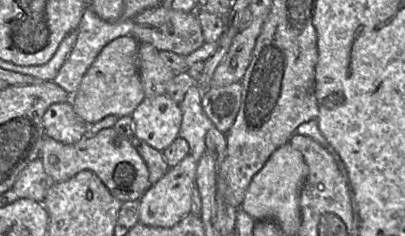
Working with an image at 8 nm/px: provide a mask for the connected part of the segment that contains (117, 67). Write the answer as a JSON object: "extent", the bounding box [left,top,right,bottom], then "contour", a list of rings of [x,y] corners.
{"extent":[71,36,145,125],"contour":[[[131,36],[117,37],[104,46],[84,74],[71,97],[71,104],[75,113],[88,125],[109,115],[131,116],[145,98],[137,66],[138,47],[139,42]]]}

